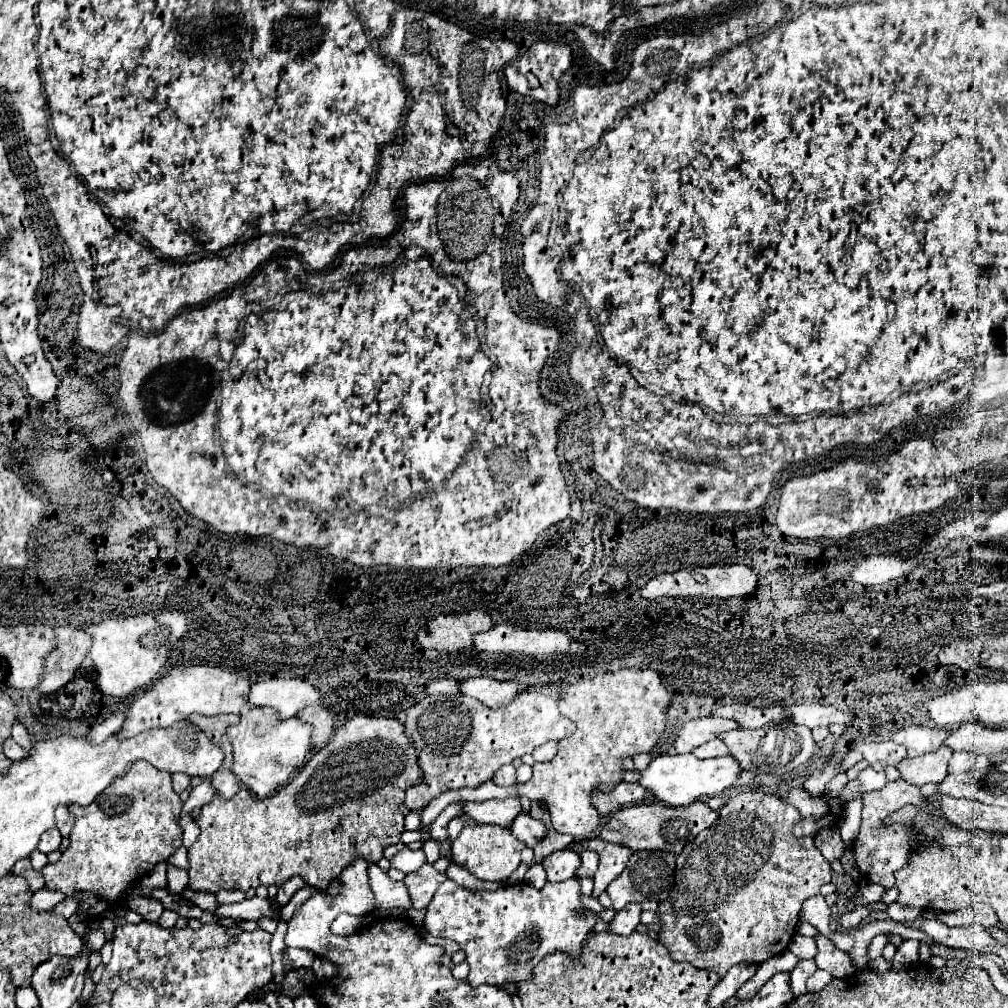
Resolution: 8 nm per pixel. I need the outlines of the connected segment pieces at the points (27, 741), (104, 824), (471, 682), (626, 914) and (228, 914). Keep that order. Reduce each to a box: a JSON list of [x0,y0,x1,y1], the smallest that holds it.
[[11,723,31,751],[43,761,183,917],[463,677,521,709],[611,903,641,935],[215,897,281,921]]

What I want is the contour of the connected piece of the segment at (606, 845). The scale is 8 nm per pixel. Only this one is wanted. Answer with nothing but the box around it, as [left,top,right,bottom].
[581,837,633,897]

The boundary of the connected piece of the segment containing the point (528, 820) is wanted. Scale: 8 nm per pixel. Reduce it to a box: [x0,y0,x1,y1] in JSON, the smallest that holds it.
[511,813,547,847]

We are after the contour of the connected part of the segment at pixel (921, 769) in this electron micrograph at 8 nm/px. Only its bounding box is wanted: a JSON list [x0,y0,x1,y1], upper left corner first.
[897,747,953,785]

